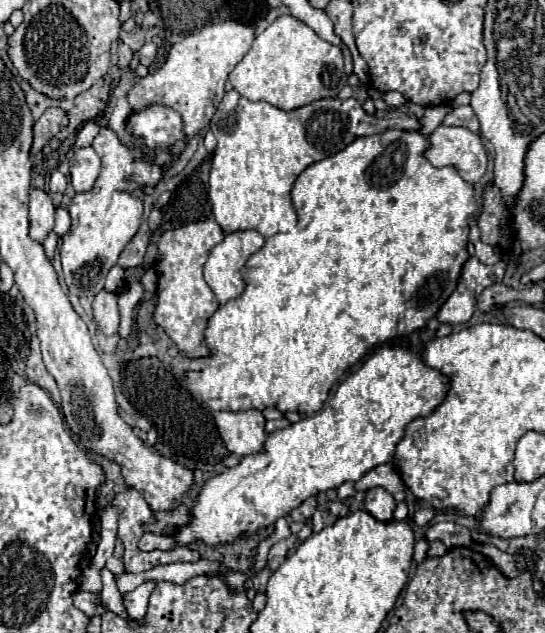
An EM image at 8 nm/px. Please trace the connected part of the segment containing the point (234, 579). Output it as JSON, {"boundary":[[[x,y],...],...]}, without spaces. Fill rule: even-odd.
{"boundary":[[[232,572],[232,574],[226,574],[226,576],[222,576],[224,580],[226,580],[226,584],[232,588],[232,590],[242,590],[242,584],[246,582],[246,574],[242,574],[242,572]]]}

